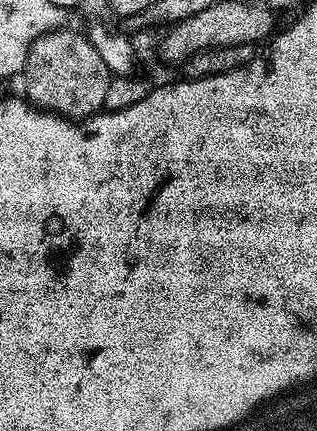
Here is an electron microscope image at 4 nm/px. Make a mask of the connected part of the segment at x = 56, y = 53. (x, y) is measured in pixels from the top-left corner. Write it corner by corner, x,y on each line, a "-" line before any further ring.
60,26
54,32
47,32
33,44
27,55
27,65
23,67
21,79
26,99
34,107
65,116
68,120
82,122
105,108
112,73
105,66
104,59
90,44
81,31
70,32
67,26

